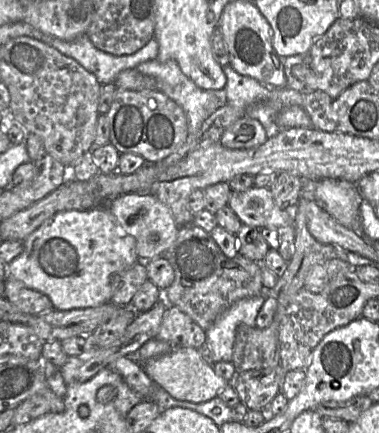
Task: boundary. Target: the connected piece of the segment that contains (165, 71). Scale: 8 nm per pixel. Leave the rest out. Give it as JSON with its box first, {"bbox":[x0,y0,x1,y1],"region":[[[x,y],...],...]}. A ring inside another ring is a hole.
{"bbox":[136,59,227,134],"region":[[[157,59],[148,60],[140,63],[136,69],[144,75],[153,77],[157,82],[157,90],[182,107],[187,116],[189,134],[196,133],[204,120],[227,103],[224,90],[216,91],[199,88],[182,72],[175,60],[166,62]]]}

